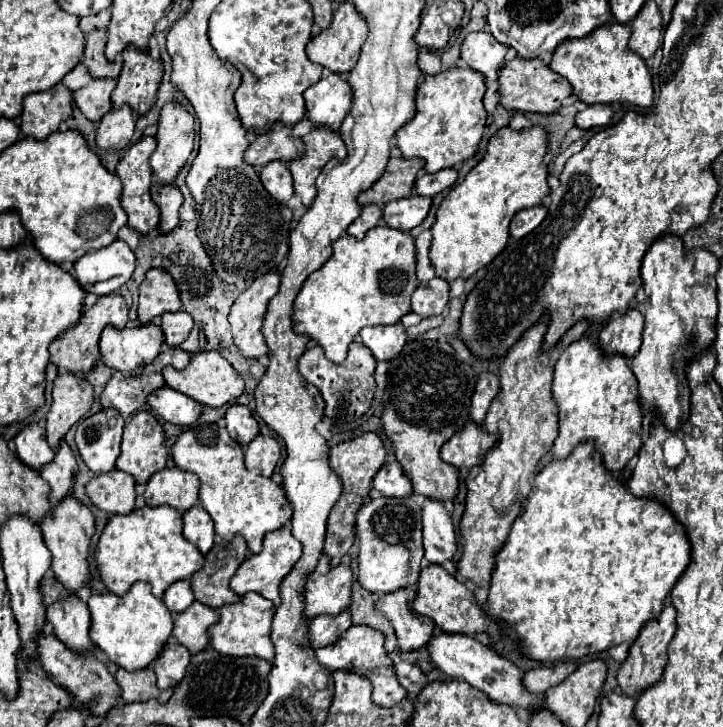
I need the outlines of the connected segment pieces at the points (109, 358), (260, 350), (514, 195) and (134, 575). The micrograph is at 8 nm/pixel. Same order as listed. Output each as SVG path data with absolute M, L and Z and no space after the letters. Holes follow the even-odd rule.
M156 324L124 330L106 326L100 338L102 362L124 376L136 376L160 354L162 344L164 336Z
M276 270L272 274L266 274L264 278L254 280L250 288L236 298L230 310L234 344L238 346L244 358L260 358L268 352L260 328L264 322L266 306L270 298L278 292L278 284L280 276Z
M506 126L498 130L490 138L484 158L468 172L464 182L454 186L454 190L442 200L432 226L430 246L430 262L438 278L420 284L412 294L412 312L420 318L442 314L448 306L448 282L456 278L466 280L480 268L488 266L508 244L512 216L524 208L542 204L544 196L550 194L546 182L548 168L542 160L548 146L546 140L546 130L540 126L526 130L512 130Z
M170 506L138 508L126 516L112 516L96 548L98 572L106 588L114 594L126 594L134 582L150 582L152 592L162 598L172 614L184 612L196 598L190 588L190 574L204 566L204 556L182 534L182 514ZM170 586L170 588L168 588ZM168 588L168 590L166 590ZM166 592L166 594L164 594Z

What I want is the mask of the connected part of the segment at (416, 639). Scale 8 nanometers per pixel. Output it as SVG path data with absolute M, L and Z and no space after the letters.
M400 588L396 592L380 596L376 602L376 608L390 618L398 636L398 644L404 652L414 652L428 646L434 636L434 622L414 612L414 598L416 590Z

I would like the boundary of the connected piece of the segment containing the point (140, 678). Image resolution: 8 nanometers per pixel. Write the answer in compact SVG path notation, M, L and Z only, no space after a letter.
M118 668L114 676L118 684L122 686L122 694L118 699L119 706L130 704L130 702L146 702L160 696L152 668L146 668L140 672L126 672L124 668Z

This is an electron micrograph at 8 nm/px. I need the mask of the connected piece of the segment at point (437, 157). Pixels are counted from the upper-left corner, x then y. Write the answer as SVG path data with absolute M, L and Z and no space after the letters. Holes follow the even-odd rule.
M450 68L434 76L424 76L416 88L416 114L396 132L396 146L404 158L424 158L426 172L416 180L416 192L422 196L436 196L450 188L458 172L452 168L464 162L478 150L484 126L486 110L482 104L486 92L484 76L472 68ZM446 168L446 170L444 170ZM440 170L440 172L438 172Z

